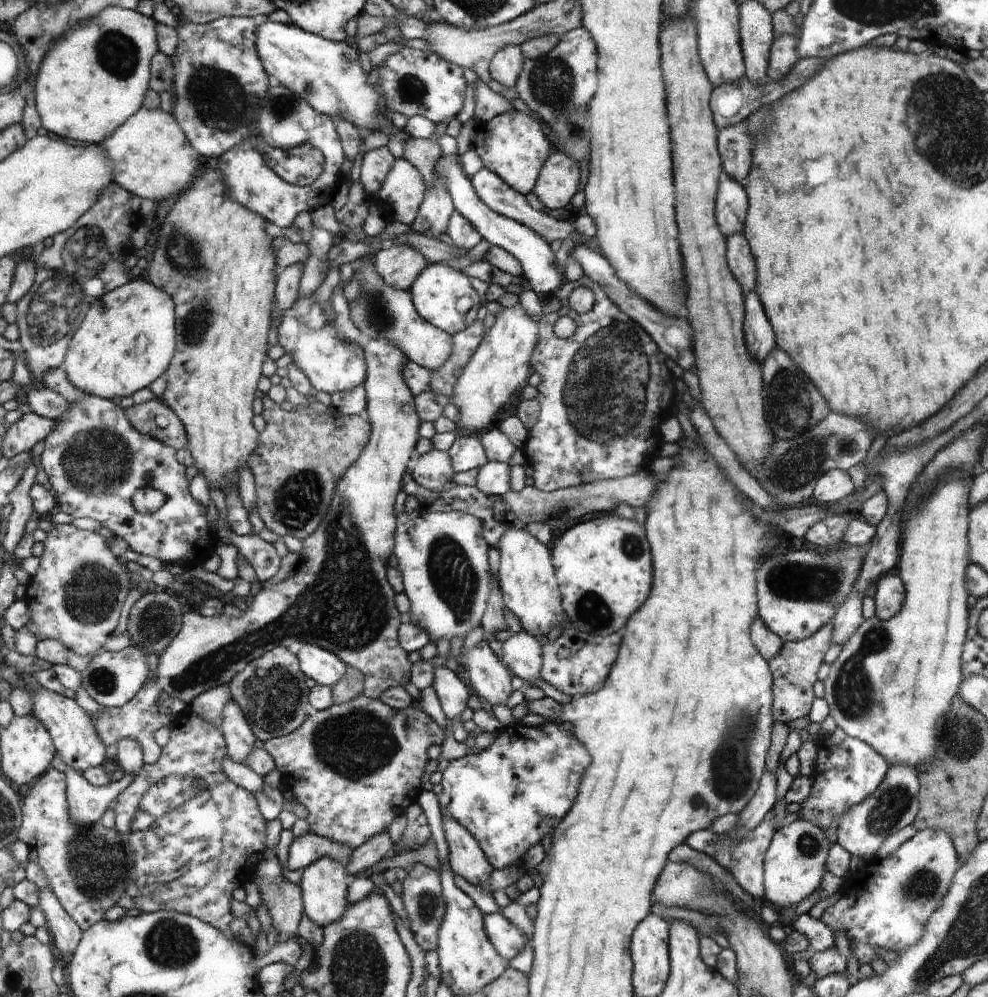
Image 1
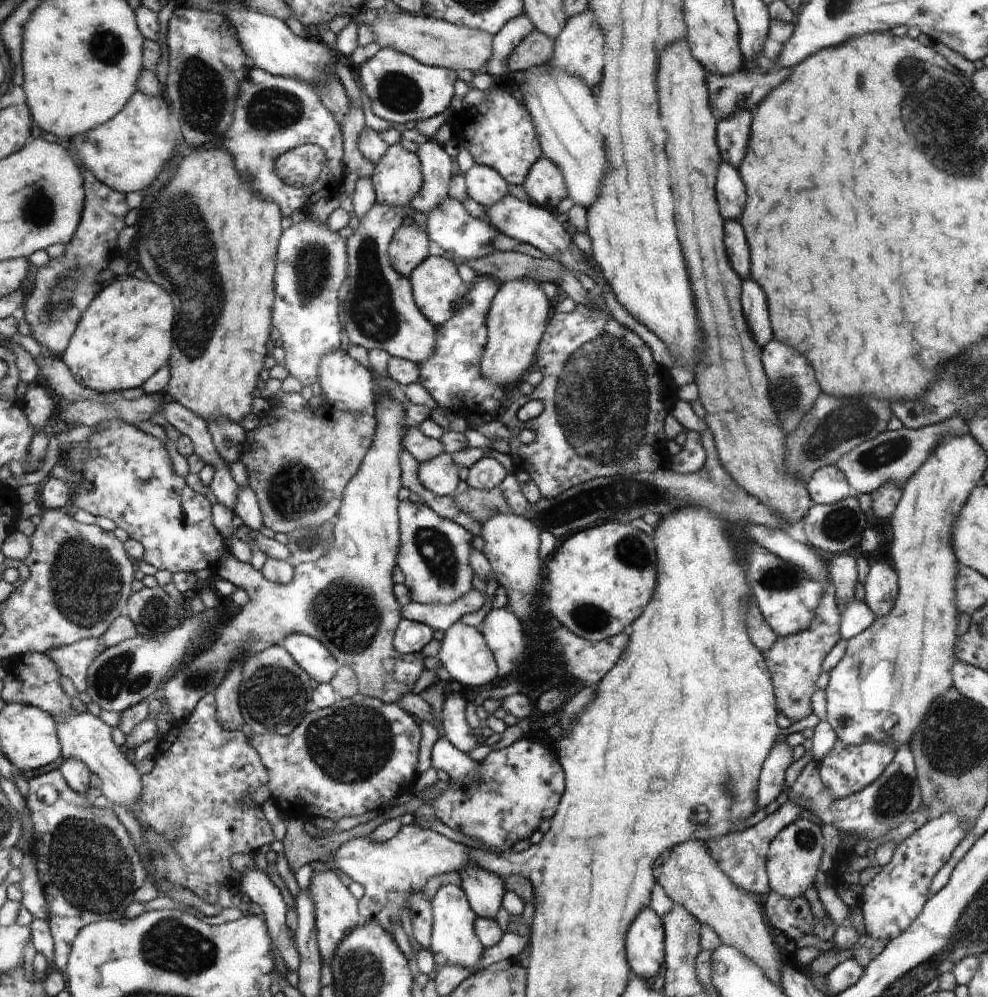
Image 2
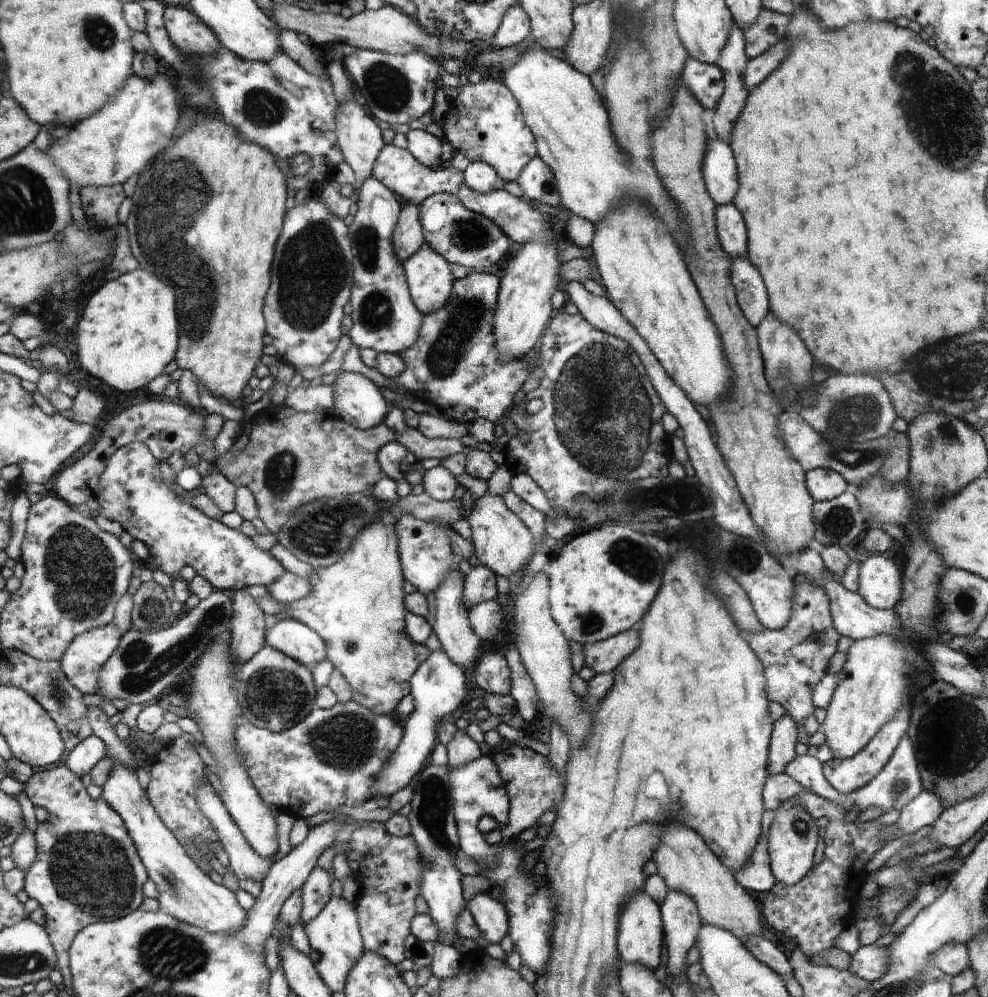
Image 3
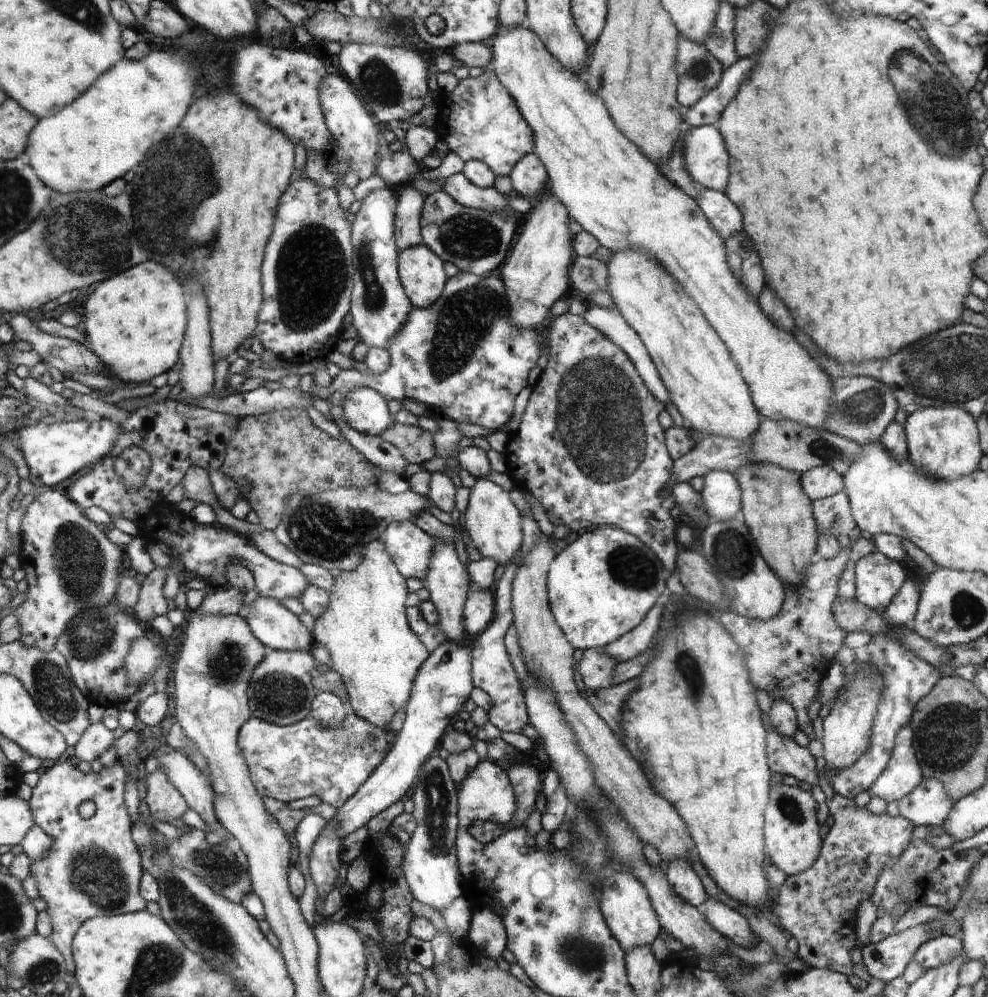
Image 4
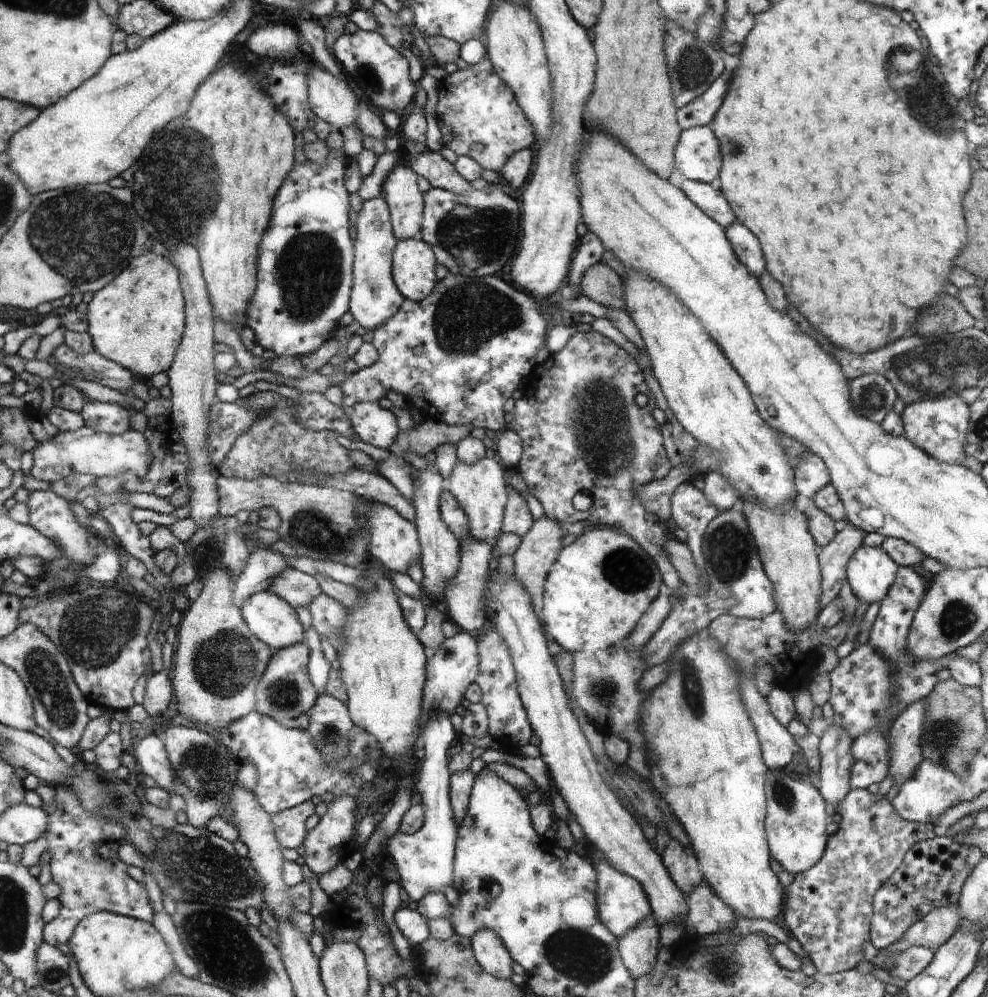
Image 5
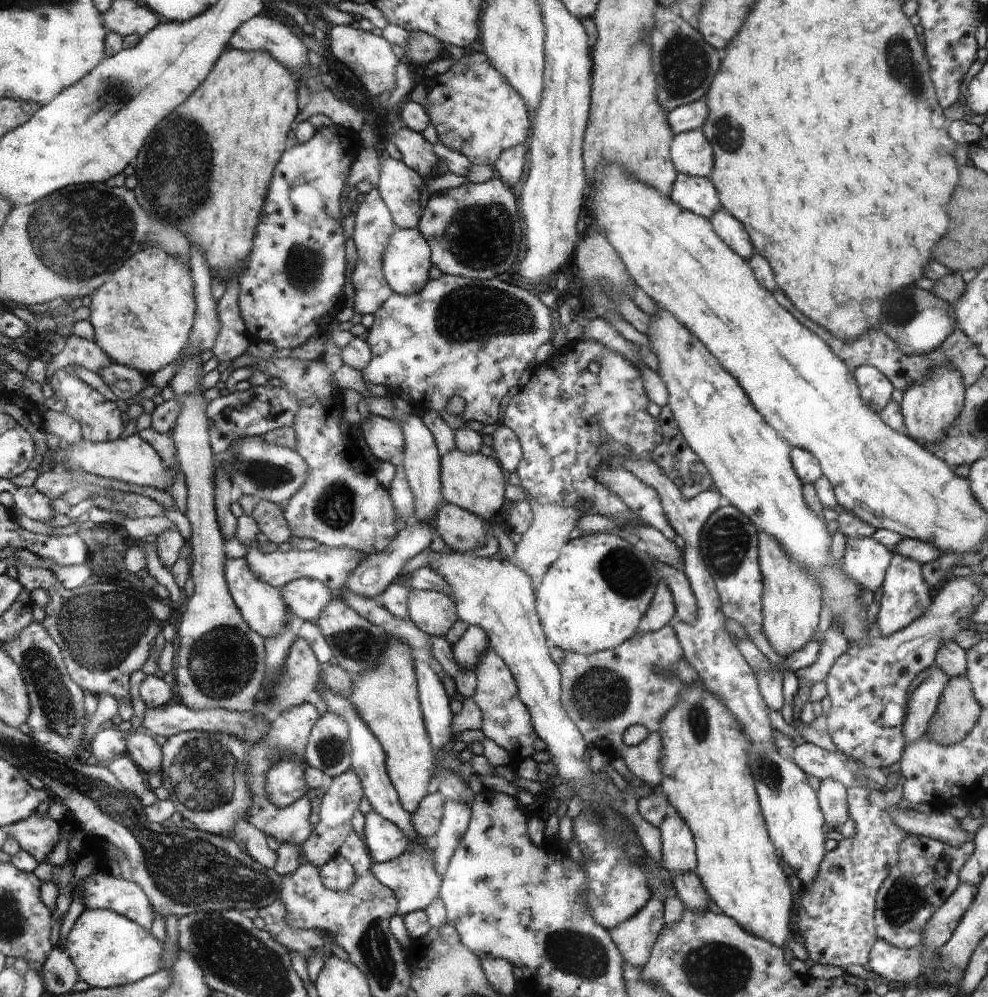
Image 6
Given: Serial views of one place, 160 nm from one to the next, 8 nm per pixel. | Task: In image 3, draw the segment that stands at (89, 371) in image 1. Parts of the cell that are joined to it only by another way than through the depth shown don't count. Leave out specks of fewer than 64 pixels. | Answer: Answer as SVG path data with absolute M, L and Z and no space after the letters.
M145 270L118 275L93 295L85 306L85 313L76 333L79 361L83 373L101 380L115 392L134 392L144 388L150 380L162 374L168 362L174 360L178 348L178 319L172 286L162 284Z

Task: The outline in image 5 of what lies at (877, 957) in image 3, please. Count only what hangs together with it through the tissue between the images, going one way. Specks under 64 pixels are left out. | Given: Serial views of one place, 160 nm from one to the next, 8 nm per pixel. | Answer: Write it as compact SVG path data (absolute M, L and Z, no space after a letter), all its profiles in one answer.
M957 905L934 909L927 917L922 918L922 921L910 928L897 945L886 950L886 954L904 952L908 946L937 950L952 937L962 922L964 919L960 916Z

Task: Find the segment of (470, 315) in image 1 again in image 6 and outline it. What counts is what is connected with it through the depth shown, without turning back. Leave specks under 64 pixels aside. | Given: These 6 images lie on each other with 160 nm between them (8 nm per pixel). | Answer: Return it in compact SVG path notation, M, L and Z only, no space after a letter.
M394 228L389 245L385 249L384 269L382 270L385 282L393 292L405 296L422 293L428 285L428 272L433 264L430 262L430 248L428 240L418 229Z

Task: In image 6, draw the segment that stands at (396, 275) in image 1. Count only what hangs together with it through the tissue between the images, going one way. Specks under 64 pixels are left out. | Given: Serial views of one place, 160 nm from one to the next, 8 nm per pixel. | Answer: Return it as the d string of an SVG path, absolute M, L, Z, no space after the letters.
M388 158L379 166L377 190L392 212L393 223L402 229L420 225L420 198L424 182L418 172L404 162Z

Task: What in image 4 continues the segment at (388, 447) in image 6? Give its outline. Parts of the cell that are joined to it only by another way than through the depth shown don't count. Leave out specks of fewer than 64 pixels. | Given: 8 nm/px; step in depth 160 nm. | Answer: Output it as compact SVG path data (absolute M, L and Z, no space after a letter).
M368 388L346 396L343 408L347 424L364 435L381 437L395 423L384 396Z

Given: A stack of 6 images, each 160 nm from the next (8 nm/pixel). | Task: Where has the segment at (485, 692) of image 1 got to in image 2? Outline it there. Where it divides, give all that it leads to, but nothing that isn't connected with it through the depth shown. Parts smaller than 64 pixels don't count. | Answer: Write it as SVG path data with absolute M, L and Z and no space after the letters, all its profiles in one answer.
M456 621L446 630L437 657L442 666L448 670L455 686L463 688L468 684L468 691L479 691L484 690L484 684L492 684L492 680L498 676L499 668L496 668L497 662L494 662L496 656L492 656L493 651L488 650L488 645L485 635L476 627Z

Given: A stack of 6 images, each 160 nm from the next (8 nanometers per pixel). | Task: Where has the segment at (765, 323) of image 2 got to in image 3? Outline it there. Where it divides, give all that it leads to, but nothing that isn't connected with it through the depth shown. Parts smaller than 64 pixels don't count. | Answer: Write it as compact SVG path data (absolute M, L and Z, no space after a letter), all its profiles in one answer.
M747 257L732 259L732 281L737 293L737 301L741 311L754 327L768 317L769 298L764 288L764 282L758 274L758 269Z

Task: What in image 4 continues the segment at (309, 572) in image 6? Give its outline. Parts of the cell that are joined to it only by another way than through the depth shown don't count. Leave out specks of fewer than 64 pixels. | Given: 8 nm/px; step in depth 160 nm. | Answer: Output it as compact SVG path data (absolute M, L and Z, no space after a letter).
M209 588L208 596L197 608L202 614L220 614L221 616L239 615L243 608L244 596L238 588Z

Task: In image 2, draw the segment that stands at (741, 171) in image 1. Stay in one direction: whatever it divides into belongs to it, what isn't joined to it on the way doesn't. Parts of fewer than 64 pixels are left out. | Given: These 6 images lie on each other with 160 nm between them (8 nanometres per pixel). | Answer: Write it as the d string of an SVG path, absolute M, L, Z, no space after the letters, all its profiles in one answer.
M742 106L733 115L718 121L718 142L722 160L738 168L746 154L746 144L750 136L750 122L753 114Z

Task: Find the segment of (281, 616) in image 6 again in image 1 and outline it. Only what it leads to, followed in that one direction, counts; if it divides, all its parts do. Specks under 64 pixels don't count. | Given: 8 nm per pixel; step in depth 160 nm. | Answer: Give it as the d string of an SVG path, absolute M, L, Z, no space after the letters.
M304 643L297 653L301 672L318 685L332 687L348 673L347 665L332 651Z

